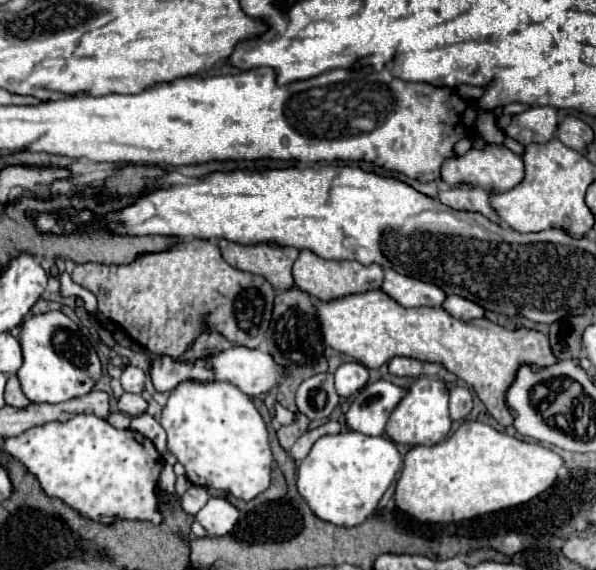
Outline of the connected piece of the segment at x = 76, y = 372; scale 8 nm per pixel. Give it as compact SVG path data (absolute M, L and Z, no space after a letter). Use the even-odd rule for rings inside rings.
M47 312L29 318L23 324L19 342L23 348L23 366L19 368L17 378L31 402L59 404L85 396L101 378L101 362L95 348L63 312Z

